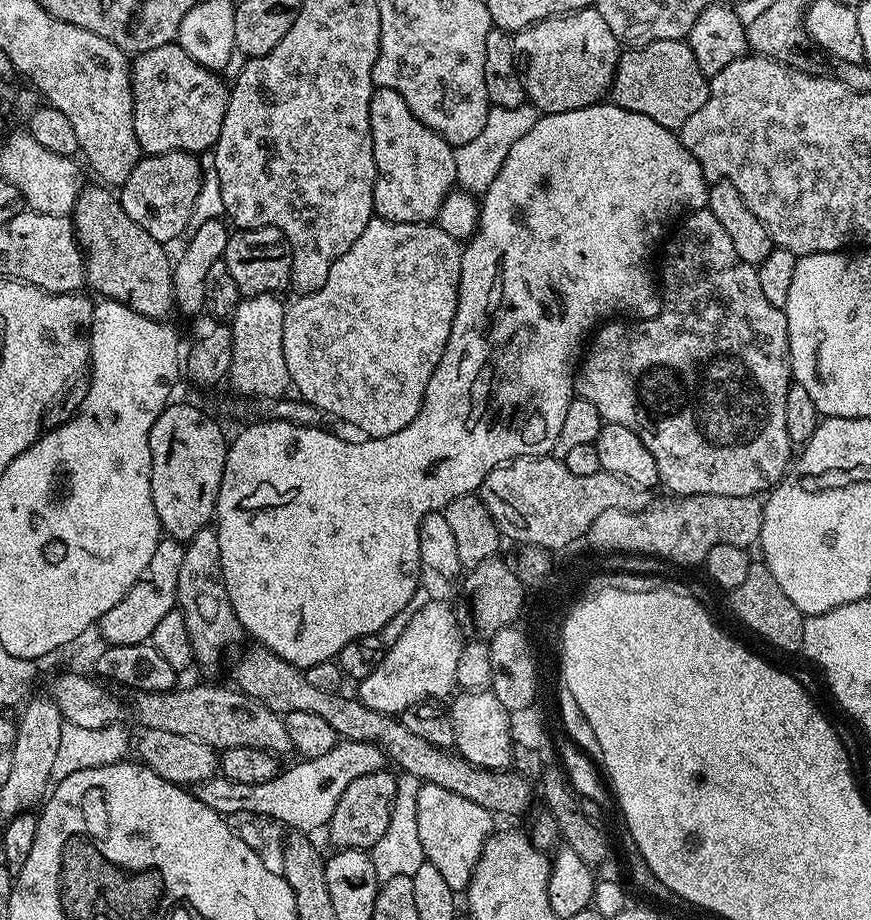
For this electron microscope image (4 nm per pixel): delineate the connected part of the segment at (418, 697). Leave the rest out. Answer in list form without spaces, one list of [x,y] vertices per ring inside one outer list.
[[[429,599],[428,604],[410,618],[400,637],[387,645],[378,670],[374,670],[370,678],[359,681],[358,699],[372,711],[399,714],[423,700],[451,697],[456,688],[458,658],[465,643],[453,605]]]

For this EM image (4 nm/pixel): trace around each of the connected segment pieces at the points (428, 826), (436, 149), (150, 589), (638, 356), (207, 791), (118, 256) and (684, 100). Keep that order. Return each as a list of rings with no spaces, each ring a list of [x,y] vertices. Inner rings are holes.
[[[421,783],[418,790],[418,839],[422,841],[424,859],[442,873],[442,878],[457,894],[463,893],[472,881],[478,858],[484,844],[494,831],[493,813],[487,812],[478,802],[454,794],[442,786]]]
[[[376,88],[370,98],[370,134],[374,142],[374,213],[381,220],[427,224],[435,221],[442,202],[457,187],[454,148],[430,130],[406,106],[402,94]]]
[[[162,538],[158,546],[154,546],[154,555],[146,565],[146,570],[142,570],[138,582],[134,582],[134,586],[130,586],[122,602],[106,610],[106,614],[102,614],[98,622],[100,636],[104,639],[105,645],[130,646],[131,644],[147,644],[151,641],[158,622],[162,622],[163,616],[170,614],[177,607],[178,573],[182,566],[183,553],[184,544],[171,538]]]
[[[701,210],[691,213],[684,222],[685,224],[677,230],[676,237],[664,248],[664,269],[661,272],[659,269],[658,272],[659,279],[662,281],[660,313],[649,320],[633,319],[631,322],[605,323],[591,337],[575,369],[574,392],[579,399],[591,402],[604,421],[618,426],[627,426],[629,430],[634,430],[634,434],[638,434],[638,438],[642,438],[646,450],[654,454],[660,484],[668,487],[673,497],[760,496],[775,488],[784,479],[784,473],[788,471],[794,456],[792,439],[786,434],[786,394],[788,387],[794,382],[788,319],[784,316],[783,308],[770,306],[770,302],[762,294],[762,285],[758,282],[756,268],[742,262],[742,258],[738,258],[738,253],[734,251],[734,242],[730,242],[730,234],[722,230],[718,218],[714,218],[712,212]]]
[[[341,739],[326,754],[318,758],[300,758],[297,764],[285,767],[270,782],[230,782],[219,774],[206,782],[195,785],[194,791],[198,802],[206,802],[210,810],[222,817],[230,814],[258,814],[269,821],[277,820],[280,824],[292,828],[296,834],[313,834],[323,829],[334,814],[334,806],[338,806],[338,798],[342,798],[342,790],[354,782],[354,778],[362,778],[362,774],[374,774],[385,767],[384,749],[370,741],[354,741]]]
[[[85,186],[80,190],[80,197],[72,211],[71,221],[76,229],[76,240],[80,243],[80,250],[84,253],[84,275],[87,287],[97,292],[97,297],[122,302],[130,310],[142,314],[151,320],[164,320],[168,311],[173,311],[176,303],[174,294],[174,282],[172,281],[173,261],[168,260],[168,252],[161,241],[150,238],[138,222],[132,221],[130,214],[122,210],[120,197],[111,187],[96,186],[91,188]]]
[[[663,40],[621,51],[612,79],[611,103],[634,114],[654,118],[658,126],[678,130],[708,101],[709,77],[702,74],[690,46],[684,40]]]

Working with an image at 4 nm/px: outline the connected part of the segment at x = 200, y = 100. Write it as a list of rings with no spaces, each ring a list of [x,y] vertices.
[[[175,42],[158,46],[154,50],[139,53],[131,61],[132,101],[134,102],[134,134],[140,143],[141,153],[149,156],[167,152],[207,153],[215,149],[222,134],[222,118],[226,118],[229,85],[220,72],[212,72],[206,66],[198,66],[186,50]]]

